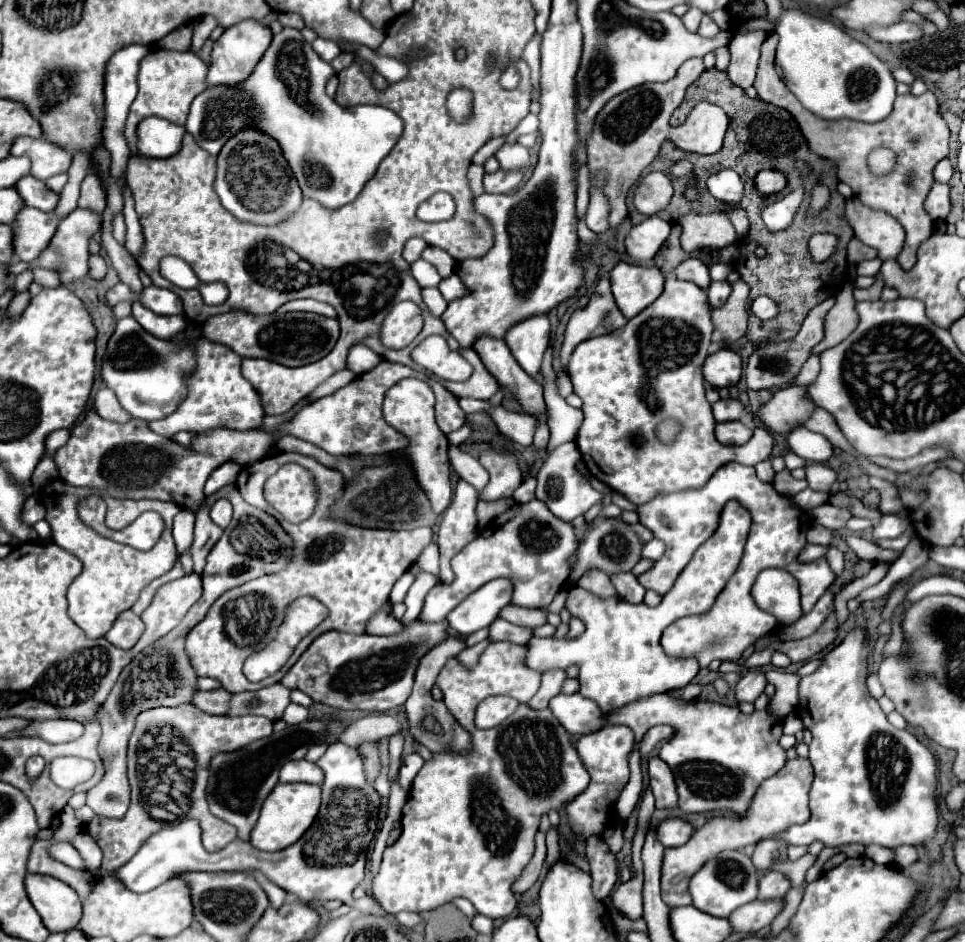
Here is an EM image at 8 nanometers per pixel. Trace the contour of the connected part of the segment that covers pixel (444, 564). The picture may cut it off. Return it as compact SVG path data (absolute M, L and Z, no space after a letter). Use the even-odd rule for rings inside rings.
M459 480L451 504L443 512L437 532L437 546L441 556L441 580L445 584L453 582L453 570L449 566L449 560L471 540L477 538L477 518L475 518L477 502L479 502L477 490L465 480Z

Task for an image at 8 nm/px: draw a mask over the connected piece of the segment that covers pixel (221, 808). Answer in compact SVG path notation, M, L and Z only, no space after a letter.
M323 718L315 722L309 720L309 722L295 724L295 726L287 726L283 732L277 732L277 736L257 740L237 752L217 754L211 760L211 778L207 786L207 802L209 802L211 812L219 816L221 820L233 824L239 832L239 838L243 842L249 842L249 834L257 824L259 810L279 780L281 766L289 760L303 758L311 744L339 742L339 736L343 734L343 730L345 730L345 724L337 718Z

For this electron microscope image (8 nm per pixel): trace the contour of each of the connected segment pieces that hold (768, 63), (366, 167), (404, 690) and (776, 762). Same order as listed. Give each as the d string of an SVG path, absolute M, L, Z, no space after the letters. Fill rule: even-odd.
M769 34L761 46L761 60L757 68L757 78L753 82L757 96L769 104L789 110L795 116L797 124L801 124L801 132L805 132L805 138L809 140L809 148L813 148L813 152L817 152L819 156L837 162L839 168L837 178L849 184L855 196L865 202L865 206L873 206L877 210L889 212L905 228L907 238L903 250L897 256L897 262L905 270L913 268L917 260L917 248L933 234L933 226L935 226L935 222L923 208L923 202L933 184L933 168L941 158L949 154L949 128L939 114L939 104L935 94L927 90L921 96L911 96L911 94L899 96L895 100L893 112L881 122L873 122L873 124L855 122L855 120L829 122L803 108L803 104L789 92L785 82L777 76L773 66L775 46L777 46L777 34ZM875 148L889 148L895 152L895 168L885 176L875 176L867 166L867 156Z
M283 28L273 36L269 50L245 84L237 88L207 88L191 102L185 128L213 156L217 156L231 134L247 124L267 132L281 144L303 196L337 210L353 202L375 176L383 156L401 138L403 122L383 106L339 106L325 94L325 82L333 74L333 68L317 56L299 30Z
M419 620L407 626L399 636L349 636L345 632L325 632L303 652L281 684L289 690L301 690L315 702L331 708L387 712L405 704L411 694L413 676L421 656L445 636L445 622L419 624Z
M661 694L613 710L607 716L607 722L629 726L635 732L637 742L657 724L669 724L675 728L673 736L661 748L661 760L673 770L679 808L685 814L733 810L737 816L743 816L757 786L787 762L785 750L779 746L783 720L769 716L767 710L743 714L737 706L723 706L701 698L683 702Z

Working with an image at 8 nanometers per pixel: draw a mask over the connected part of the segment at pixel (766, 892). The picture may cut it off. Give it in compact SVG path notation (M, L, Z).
M767 872L761 880L759 880L759 900L769 900L769 898L777 898L777 896L785 896L787 890L791 888L789 878L783 872Z

